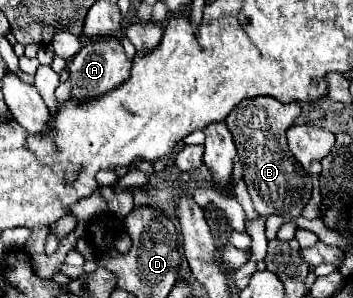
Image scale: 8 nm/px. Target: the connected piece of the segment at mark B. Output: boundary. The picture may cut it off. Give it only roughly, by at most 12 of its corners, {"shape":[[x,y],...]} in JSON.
{"shape":[[243,100],[225,120],[261,216],[299,216],[307,170],[285,132],[299,102]]}

